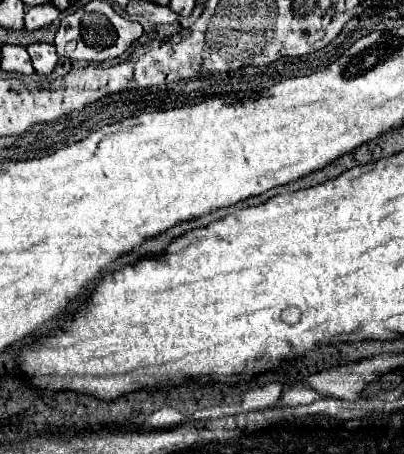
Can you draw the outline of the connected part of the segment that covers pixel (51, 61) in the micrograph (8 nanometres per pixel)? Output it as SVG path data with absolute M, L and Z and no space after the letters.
M33 43L31 47L27 47L27 53L39 75L49 75L59 59L55 45L49 45L49 43Z

